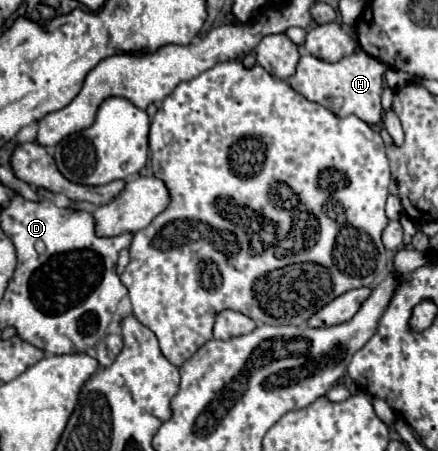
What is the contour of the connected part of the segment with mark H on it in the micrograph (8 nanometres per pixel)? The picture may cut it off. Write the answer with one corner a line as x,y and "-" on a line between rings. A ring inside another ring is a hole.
364,51
346,55
336,63
330,63
330,61
324,61
324,59
318,59
314,55
306,53
300,57
298,69
288,79
288,83
292,85
294,91
304,95
308,101
314,101
320,105
332,105
334,97
342,97
344,103
338,111
340,117
356,115
362,121
366,121
368,125
378,125
382,121
380,97
382,97
382,77
384,77
386,69
388,69
388,65
384,65
382,61
376,61
374,57
368,57

